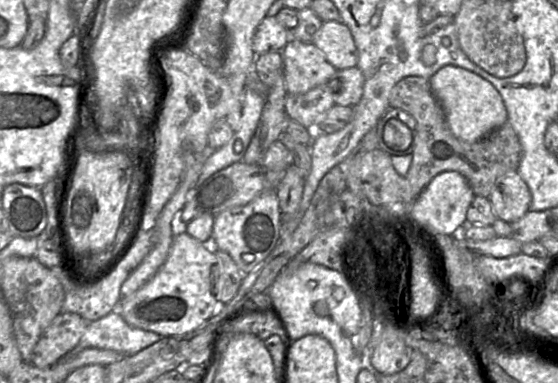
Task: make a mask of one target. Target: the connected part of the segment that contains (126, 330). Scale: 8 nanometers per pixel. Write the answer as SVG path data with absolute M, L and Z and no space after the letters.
M117 308L96 321L88 322L78 344L59 360L71 359L86 348L109 349L130 356L161 338L155 332L129 325Z

